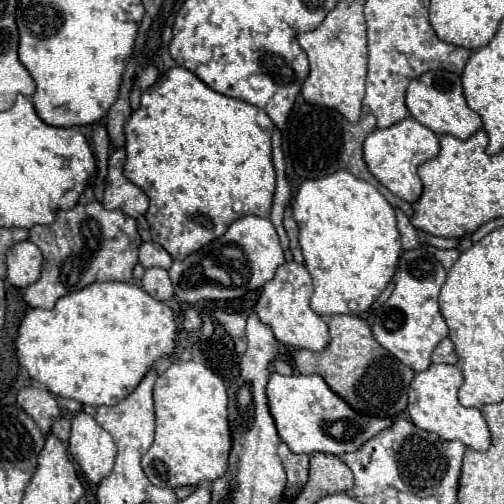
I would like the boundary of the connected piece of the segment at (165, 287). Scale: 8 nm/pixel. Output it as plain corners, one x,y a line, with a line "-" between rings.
162,267
146,269
146,273
142,277
142,287
146,293
150,293
152,297
156,297
160,301
168,301
174,295
174,287
168,277
168,271

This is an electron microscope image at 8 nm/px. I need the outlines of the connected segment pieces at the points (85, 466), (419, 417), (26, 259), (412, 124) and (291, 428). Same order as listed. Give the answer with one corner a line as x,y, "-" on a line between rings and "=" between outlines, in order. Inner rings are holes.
88,413
74,415
68,449
88,483
98,485
114,467
116,443
=
430,365
430,369
416,373
408,387
408,417
412,423
424,431
436,433
446,441
462,441
466,447
484,451
490,447
490,429
480,413
480,409
462,407
458,403
458,389
464,383
462,371
456,365
=
20,241
8,251
8,283
14,287
28,287
40,279
42,253
30,241
=
406,117
404,121
388,127
388,129
376,129
372,131
364,141
364,159
370,169
370,173
396,197
414,203
418,201
422,193
422,181
418,177
418,165
422,165
428,159
434,159
440,151
438,135
432,133
428,127
418,123
412,117
=
272,373
266,395
270,413
276,421
278,435
290,447
292,453
332,453
344,455
360,449
364,441
376,437
376,433
388,429
398,417
372,417
356,413
340,395
332,393
320,375
280,375

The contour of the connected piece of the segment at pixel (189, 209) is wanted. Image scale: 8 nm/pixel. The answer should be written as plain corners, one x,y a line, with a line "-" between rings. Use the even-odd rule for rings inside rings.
174,67
170,69
166,75
162,75
152,87
148,87
142,93
142,103
140,109
134,111
130,115
130,119
126,121
126,165
124,165
124,175
138,185
150,199
150,209
146,213
146,219
150,223
150,233
152,233
152,241
162,245
174,259
184,259
190,253
202,249
204,245
208,245
210,241
214,241
216,237
222,237
228,229
230,223
234,223
236,219
244,217
244,215
258,215
258,217
268,217
270,215
270,207
272,207
272,197
274,197
274,189
276,189
276,173
274,173
274,165
272,165
272,131
274,131
274,123
268,117
268,113
264,109
258,109
246,101
240,99
232,99
226,97
222,93
212,91
204,81
200,81
192,71
184,69
184,67

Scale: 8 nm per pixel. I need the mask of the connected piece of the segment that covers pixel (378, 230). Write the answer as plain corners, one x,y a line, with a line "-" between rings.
340,169
328,177
308,179
294,201
304,263
314,281
312,309
318,315
362,315
392,281
402,251
394,207
368,181

